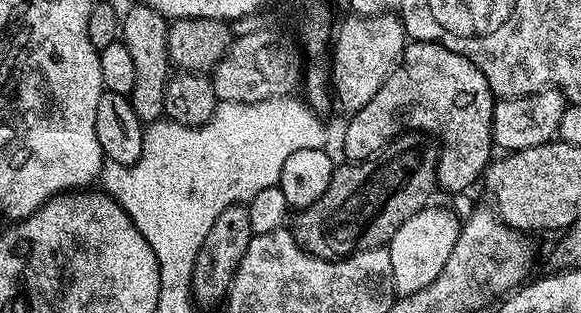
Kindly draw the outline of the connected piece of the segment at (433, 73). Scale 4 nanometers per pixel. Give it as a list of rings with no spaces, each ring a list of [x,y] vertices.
[[[407,42],[402,50],[398,66],[391,73],[384,85],[376,89],[376,97],[364,105],[364,109],[353,112],[349,116],[350,124],[342,135],[342,151],[349,162],[362,163],[365,159],[373,159],[385,152],[386,148],[400,135],[421,133],[433,137],[440,144],[438,153],[438,187],[446,191],[466,191],[474,182],[485,176],[487,167],[495,154],[492,137],[492,113],[496,96],[488,85],[484,73],[468,57],[460,53],[452,53],[439,43]]]

